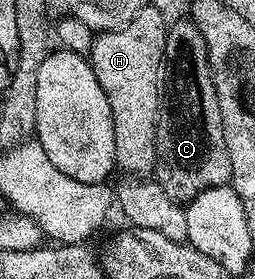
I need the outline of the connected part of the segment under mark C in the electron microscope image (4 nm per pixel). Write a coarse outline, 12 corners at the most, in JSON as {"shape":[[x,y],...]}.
{"shape":[[169,22],[156,163],[189,203],[232,163],[204,35]]}

